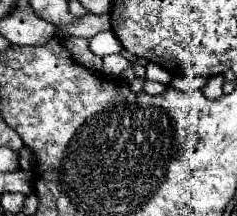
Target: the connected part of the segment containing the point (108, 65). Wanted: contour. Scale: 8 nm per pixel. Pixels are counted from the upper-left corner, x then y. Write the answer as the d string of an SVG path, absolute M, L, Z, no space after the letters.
M111 54L111 56L103 58L103 72L111 74L111 76L119 76L127 66L129 66L129 62L121 54Z

